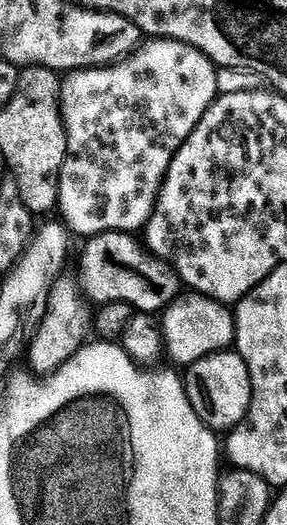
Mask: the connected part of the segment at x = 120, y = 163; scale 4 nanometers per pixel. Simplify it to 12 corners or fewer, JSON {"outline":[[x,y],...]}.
{"outline":[[152,39],[62,81],[84,165],[140,177],[112,201],[152,218],[218,69]]}

